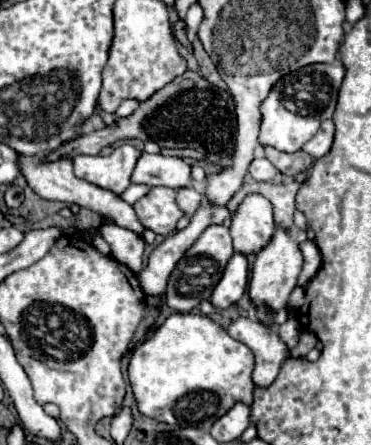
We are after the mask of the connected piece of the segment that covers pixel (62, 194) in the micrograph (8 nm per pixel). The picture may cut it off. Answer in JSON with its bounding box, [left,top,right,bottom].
[19,156,145,234]

